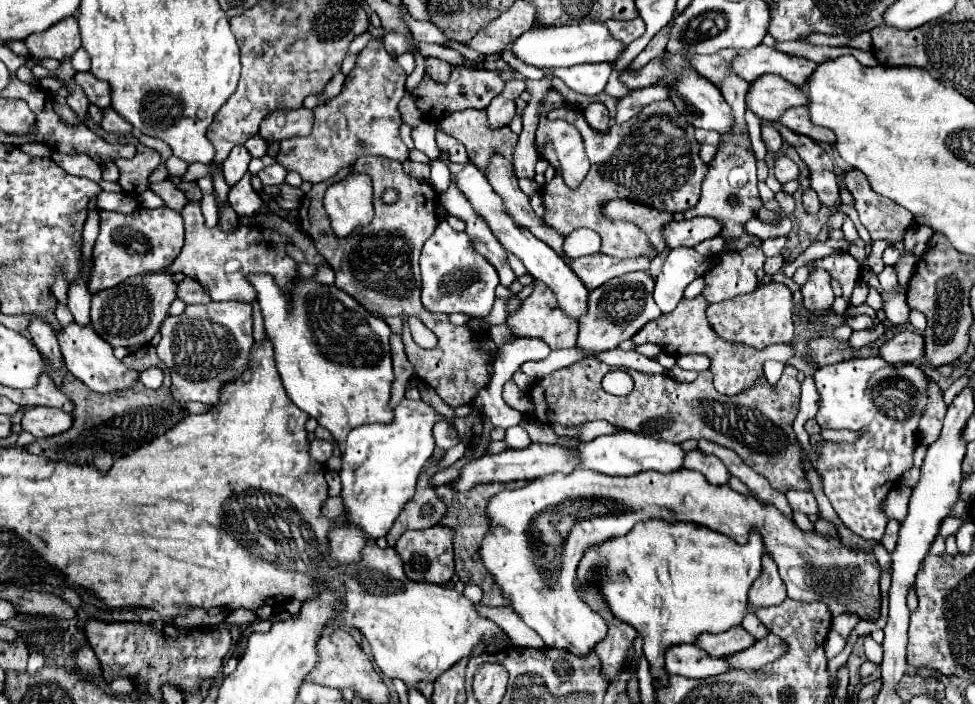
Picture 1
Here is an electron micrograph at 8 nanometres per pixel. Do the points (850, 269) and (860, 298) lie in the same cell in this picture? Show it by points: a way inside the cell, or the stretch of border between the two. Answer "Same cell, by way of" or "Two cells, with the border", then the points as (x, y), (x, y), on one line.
Two cells, with the border (849, 301), (852, 297), (856, 284), (859, 282), (859, 279), (862, 278)

